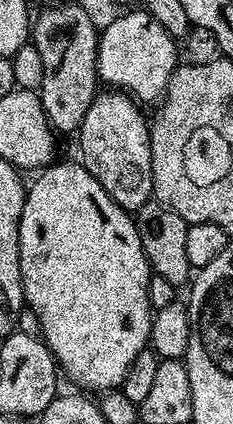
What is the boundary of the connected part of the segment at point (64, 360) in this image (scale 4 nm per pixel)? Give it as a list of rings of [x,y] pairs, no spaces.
[[[52,163],[50,166],[42,169],[36,175],[39,177],[32,184],[30,181],[27,188],[25,206],[21,210],[21,222],[19,223],[19,269],[23,279],[23,299],[26,307],[32,310],[40,320],[41,339],[47,345],[47,349],[55,355],[56,365],[66,375],[68,372],[83,387],[80,389],[90,390],[95,394],[102,394],[118,389],[122,385],[123,379],[127,377],[129,370],[133,366],[133,362],[140,359],[148,347],[151,339],[151,317],[153,315],[153,309],[149,302],[149,282],[153,273],[149,262],[145,258],[145,250],[141,246],[141,238],[139,237],[139,231],[135,225],[132,213],[126,212],[121,206],[117,206],[117,202],[113,202],[113,198],[109,198],[109,194],[105,194],[101,182],[97,182],[97,178],[93,178],[93,174],[89,174],[89,170],[85,170],[82,163],[59,163]]]

